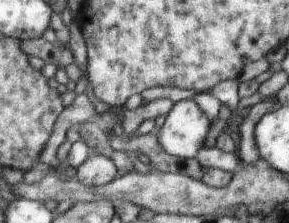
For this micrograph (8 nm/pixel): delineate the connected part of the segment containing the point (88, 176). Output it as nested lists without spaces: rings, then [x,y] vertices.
[[[90,154],[77,168],[77,178],[87,186],[100,187],[110,183],[119,171],[115,163],[104,155]]]

